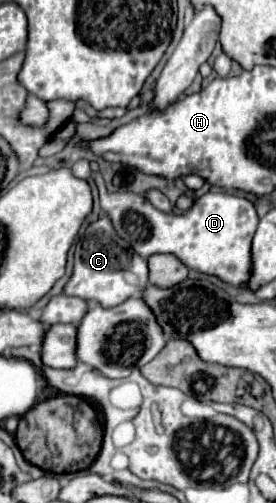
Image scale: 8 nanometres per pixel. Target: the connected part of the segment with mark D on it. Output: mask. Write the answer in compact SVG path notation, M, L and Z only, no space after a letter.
M98 183L98 187L102 211L112 219L116 233L144 259L154 253L172 253L188 269L216 275L230 285L246 285L250 277L250 243L258 225L256 209L248 199L208 191L198 197L184 215L166 215L158 211L144 195L130 191L108 193L104 183Z

